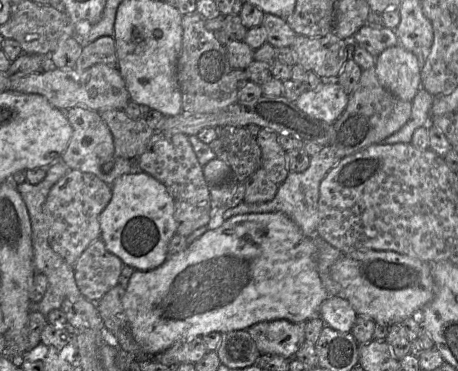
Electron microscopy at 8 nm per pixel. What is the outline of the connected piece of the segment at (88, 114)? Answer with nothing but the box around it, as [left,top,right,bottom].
[61,106,141,185]

